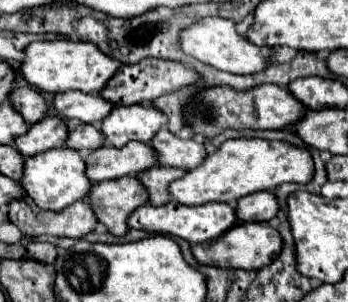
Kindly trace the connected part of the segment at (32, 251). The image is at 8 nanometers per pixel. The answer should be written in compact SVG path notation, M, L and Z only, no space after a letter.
M29 242L27 258L43 262L43 264L53 264L57 260L57 248L49 242Z

